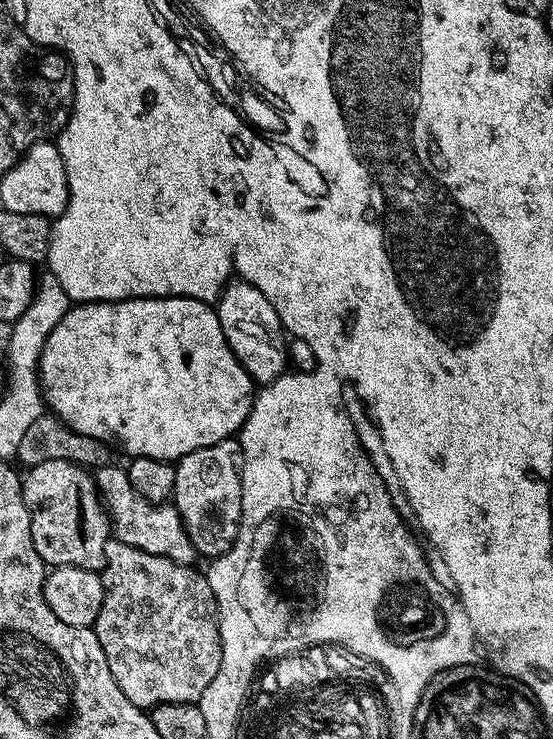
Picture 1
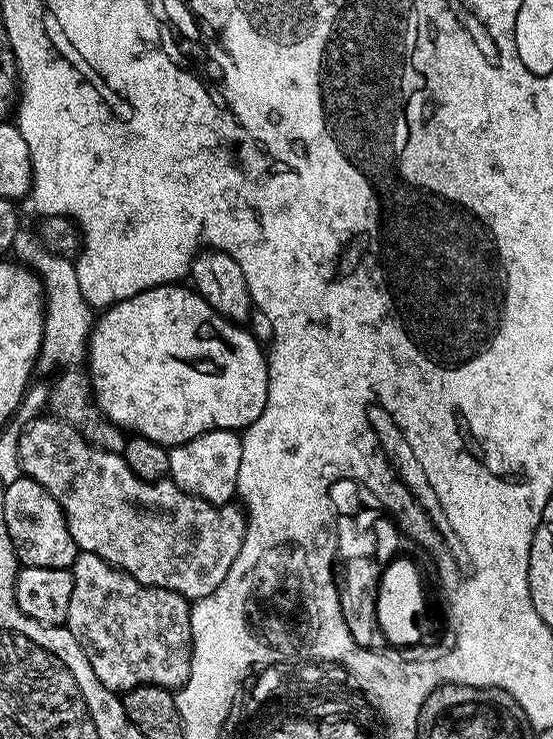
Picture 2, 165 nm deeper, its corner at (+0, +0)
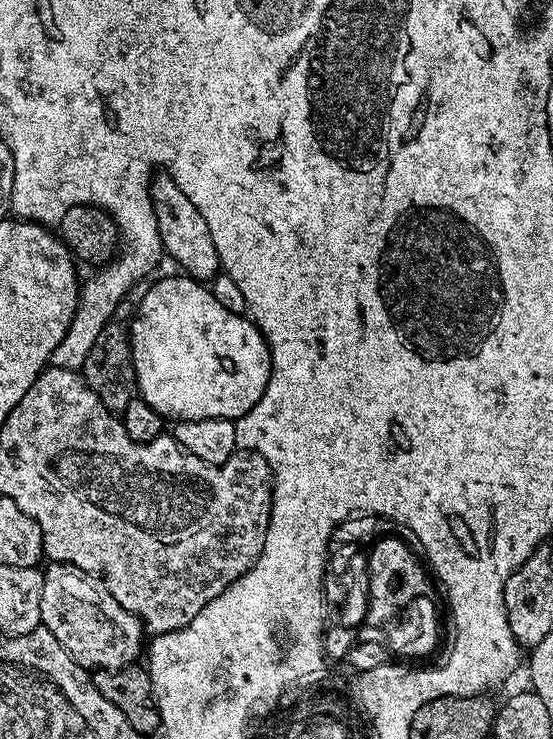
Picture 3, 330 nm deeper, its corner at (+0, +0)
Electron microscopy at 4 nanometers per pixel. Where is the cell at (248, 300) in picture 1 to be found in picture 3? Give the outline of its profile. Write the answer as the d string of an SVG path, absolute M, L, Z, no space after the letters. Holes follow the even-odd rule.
M167 174L153 175L150 185L152 194L152 215L158 222L160 248L177 264L183 275L194 280L208 282L221 271L218 250L214 246L214 238L210 238L210 226L206 226L206 218L198 214L198 206L178 190L178 182Z

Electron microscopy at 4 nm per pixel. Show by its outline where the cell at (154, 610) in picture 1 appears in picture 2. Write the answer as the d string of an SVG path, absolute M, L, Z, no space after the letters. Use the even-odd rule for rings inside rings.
M80 552L70 569L74 578L74 591L70 593L70 610L66 626L70 634L84 647L98 682L111 692L123 694L143 684L178 690L188 681L192 661L192 633L194 621L190 602L182 594L165 588L146 586L130 574L108 564L98 554Z

